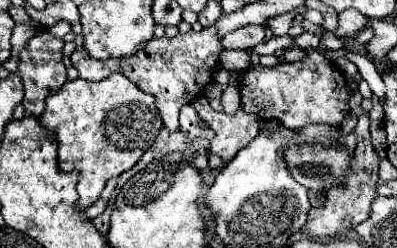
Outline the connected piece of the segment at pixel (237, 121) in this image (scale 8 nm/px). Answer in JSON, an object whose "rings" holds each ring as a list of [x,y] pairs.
{"rings":[[[205,96],[197,97],[191,105],[197,108],[201,120],[215,132],[211,140],[211,154],[221,156],[225,162],[235,158],[235,154],[245,148],[259,134],[259,118],[239,110],[235,116],[215,112]]]}

